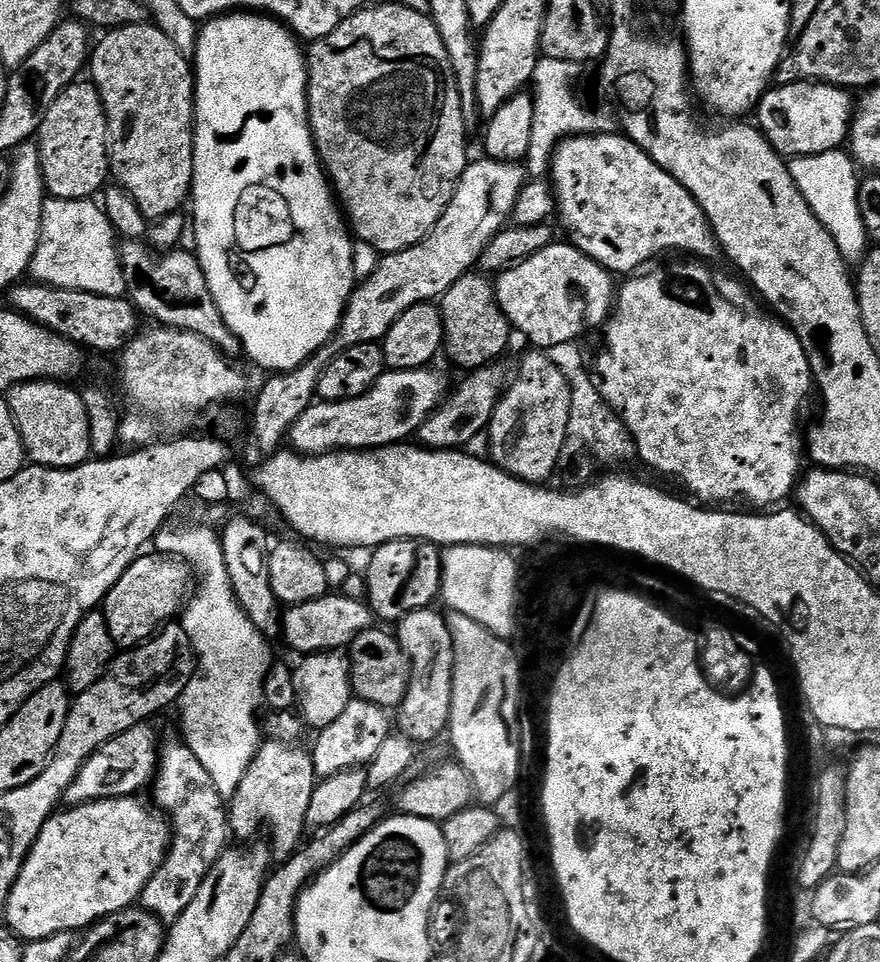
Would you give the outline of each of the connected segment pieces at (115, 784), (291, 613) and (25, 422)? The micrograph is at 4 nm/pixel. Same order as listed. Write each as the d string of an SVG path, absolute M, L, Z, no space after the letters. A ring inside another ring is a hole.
M133 723L130 730L110 738L110 742L96 748L94 754L86 758L82 770L78 770L78 774L64 792L62 800L65 805L75 806L89 804L95 800L113 800L119 796L136 796L139 788L144 787L145 789L152 782L158 767L158 739L156 740L156 732L150 725L139 723Z
M329 594L314 602L291 605L282 616L282 636L288 639L289 646L299 654L315 654L347 649L355 636L373 627L373 624L374 613L364 600Z
M29 380L26 384L12 385L6 393L8 408L20 431L24 451L33 465L42 468L77 468L89 459L92 447L84 398L79 391L75 392L68 386L58 380Z

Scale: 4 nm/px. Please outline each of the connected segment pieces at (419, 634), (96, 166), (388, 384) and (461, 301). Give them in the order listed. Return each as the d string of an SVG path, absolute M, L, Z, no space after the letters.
M435 607L419 608L403 617L402 643L408 653L408 693L399 709L398 728L413 742L443 737L448 727L452 705L452 671L454 670L454 642L448 629L445 613L435 612Z
M91 82L69 83L64 93L48 106L38 129L40 165L49 197L57 200L87 200L110 176L110 125L100 92Z
M431 367L402 370L401 372L385 370L375 386L358 398L313 402L289 429L286 437L287 443L295 451L305 456L321 456L325 452L341 450L375 450L399 445L401 442L407 441L404 439L411 432L412 435L417 433L422 422L426 418L430 418L430 414L435 412L446 399L444 380L438 373L432 371Z
M476 270L468 271L462 278L458 278L458 282L454 282L450 286L450 290L446 290L444 295L439 297L438 307L444 323L444 346L442 352L445 357L448 355L458 367L464 368L463 370L483 368L485 364L501 359L500 355L508 348L508 335L513 335L514 329L508 323L506 314L496 297L493 281L487 275Z

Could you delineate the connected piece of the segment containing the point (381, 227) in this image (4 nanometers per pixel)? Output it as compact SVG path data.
M403 2L396 4L377 3L371 8L363 8L348 16L324 40L317 40L311 45L306 56L308 65L308 123L312 126L312 138L316 141L316 151L326 165L327 175L338 193L339 199L344 199L347 219L351 227L356 227L355 235L361 240L373 245L388 243L393 249L410 248L425 239L430 226L445 215L448 202L452 198L464 169L470 163L468 156L468 140L464 137L464 104L460 95L460 86L450 66L450 54L446 54L446 42L442 42L442 34L438 34L438 26L427 12L419 12L408 8Z

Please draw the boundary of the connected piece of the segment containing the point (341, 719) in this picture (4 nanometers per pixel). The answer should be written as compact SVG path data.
M353 698L342 710L337 720L330 722L330 726L319 729L316 745L310 748L314 770L317 777L333 776L342 770L367 766L375 758L376 753L386 742L388 736L393 735L394 724L388 721L389 713L382 706L374 702L366 702Z

